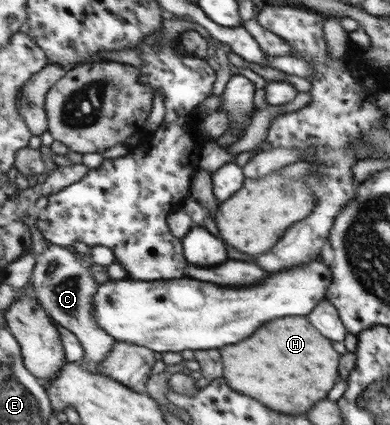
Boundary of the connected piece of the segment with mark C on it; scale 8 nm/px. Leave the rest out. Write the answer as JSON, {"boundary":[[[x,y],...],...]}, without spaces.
{"boundary":[[[44,238],[42,241],[34,241],[34,253],[38,259],[31,279],[30,291],[36,294],[38,301],[41,301],[42,307],[50,313],[60,327],[64,327],[81,341],[85,354],[82,365],[90,369],[94,374],[100,374],[100,364],[106,360],[108,354],[116,346],[116,339],[108,335],[96,321],[96,307],[94,307],[94,298],[96,298],[99,283],[92,277],[88,264],[76,260],[76,255],[72,248],[56,245]]]}

